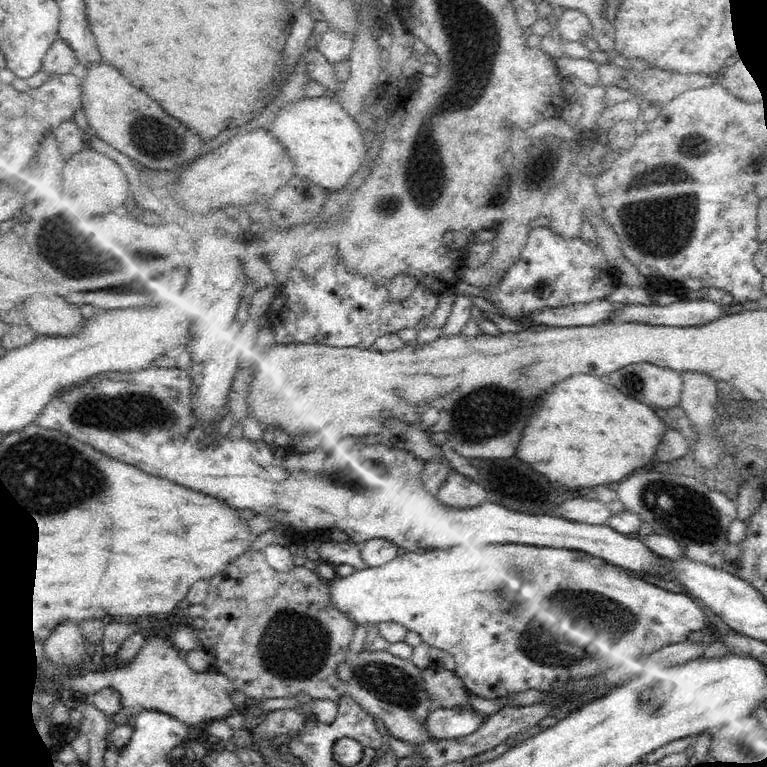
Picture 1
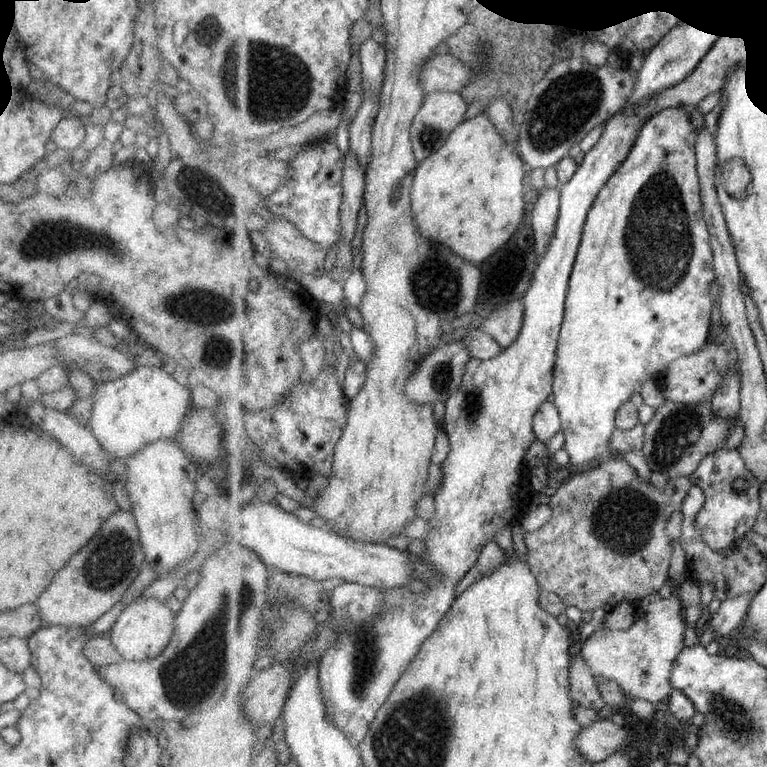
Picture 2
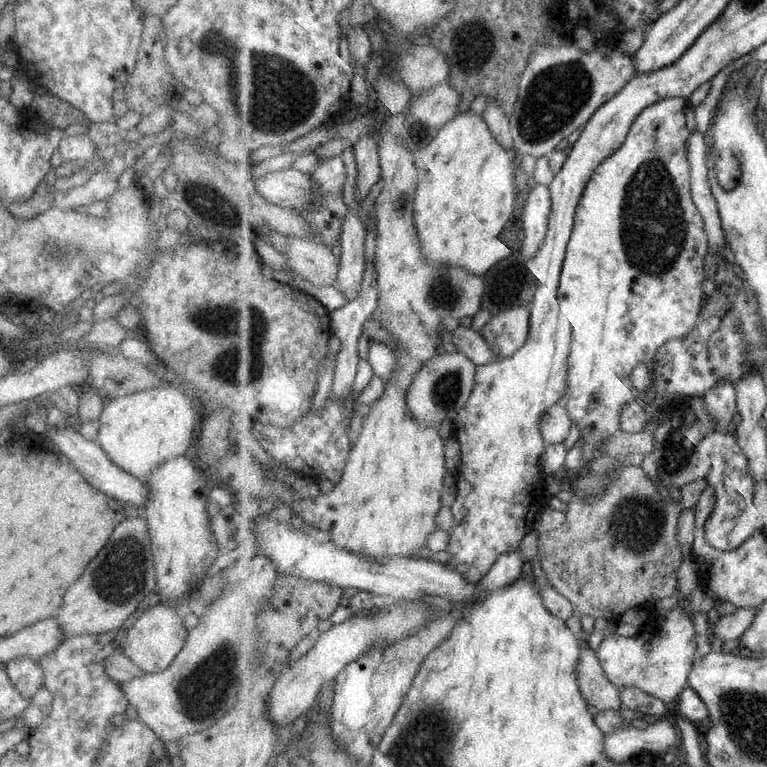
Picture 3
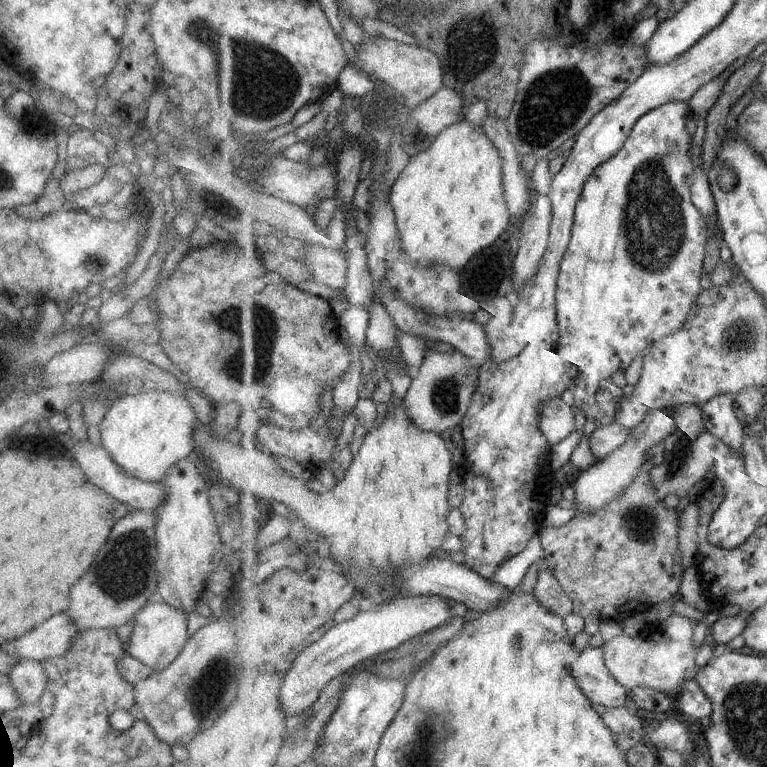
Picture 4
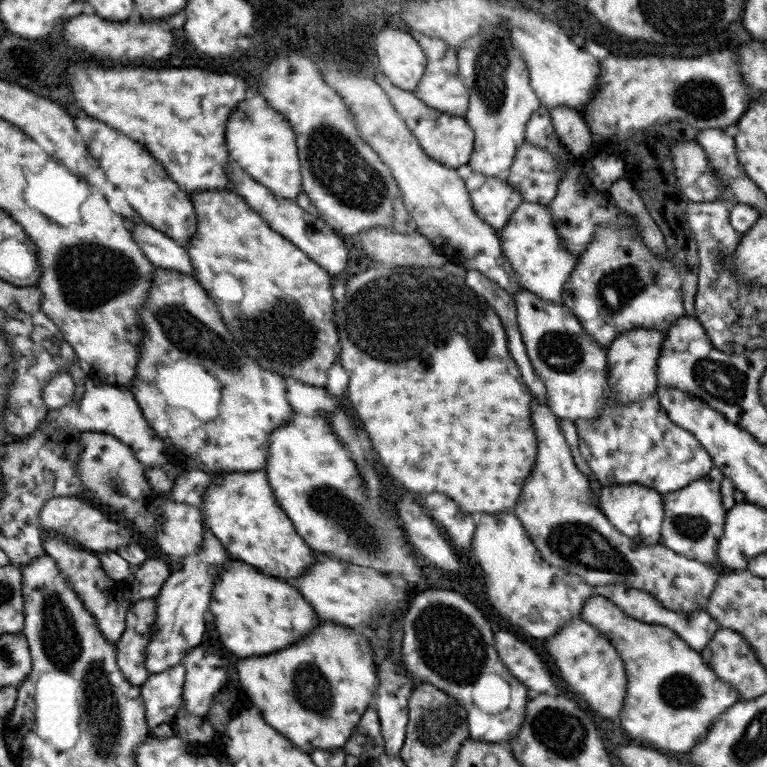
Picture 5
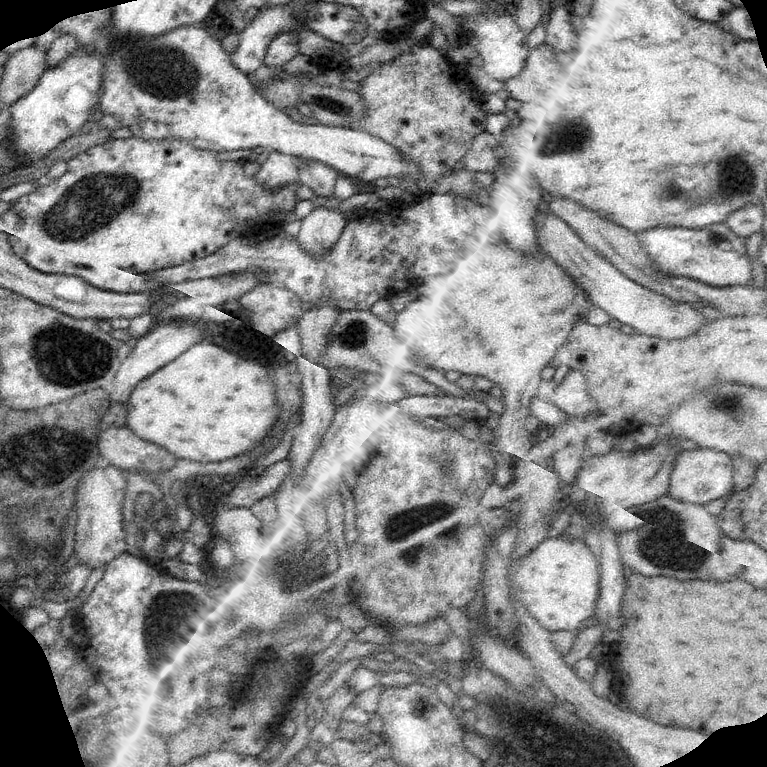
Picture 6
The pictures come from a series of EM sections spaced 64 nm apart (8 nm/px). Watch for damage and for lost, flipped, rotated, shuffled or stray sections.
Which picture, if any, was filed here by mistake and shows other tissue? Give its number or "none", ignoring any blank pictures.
5

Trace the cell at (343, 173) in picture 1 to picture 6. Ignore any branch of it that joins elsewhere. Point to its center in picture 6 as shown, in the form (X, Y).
(558, 582)

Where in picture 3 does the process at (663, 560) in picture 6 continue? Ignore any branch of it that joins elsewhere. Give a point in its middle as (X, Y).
(116, 582)

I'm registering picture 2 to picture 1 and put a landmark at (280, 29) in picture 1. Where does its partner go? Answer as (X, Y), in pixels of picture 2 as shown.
(21, 424)

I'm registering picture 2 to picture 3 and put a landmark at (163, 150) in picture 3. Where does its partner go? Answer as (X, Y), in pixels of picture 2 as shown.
(160, 138)

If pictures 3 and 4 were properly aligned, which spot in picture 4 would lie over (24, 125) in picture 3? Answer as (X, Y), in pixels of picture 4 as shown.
(27, 123)

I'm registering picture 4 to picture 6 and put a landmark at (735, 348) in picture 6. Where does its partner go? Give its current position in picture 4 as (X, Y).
(255, 722)

